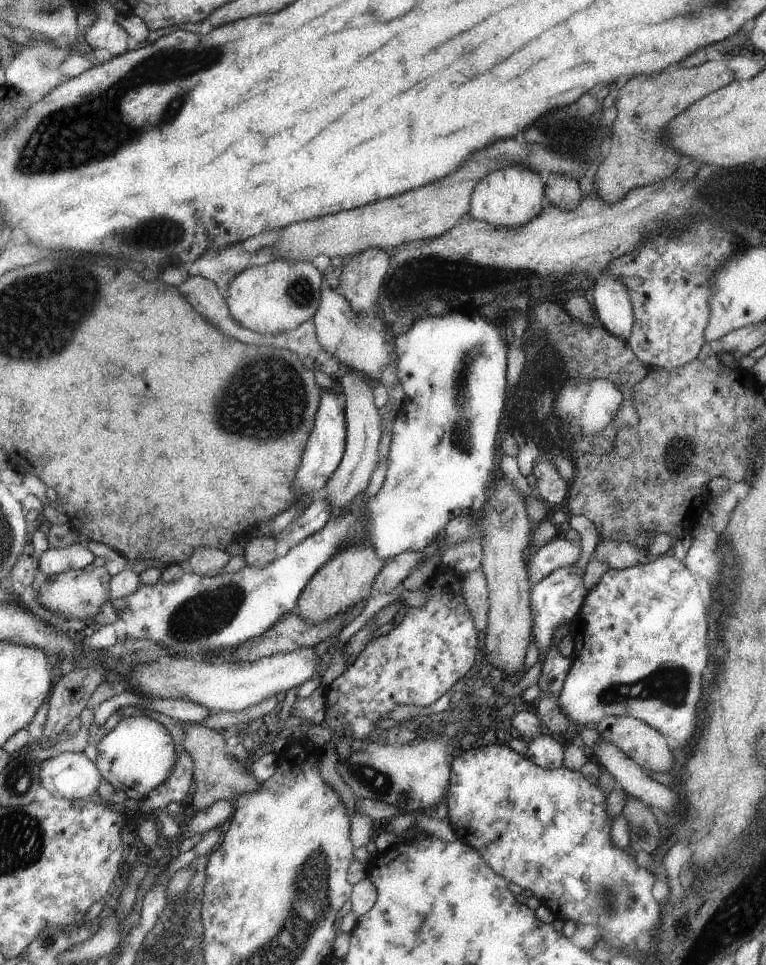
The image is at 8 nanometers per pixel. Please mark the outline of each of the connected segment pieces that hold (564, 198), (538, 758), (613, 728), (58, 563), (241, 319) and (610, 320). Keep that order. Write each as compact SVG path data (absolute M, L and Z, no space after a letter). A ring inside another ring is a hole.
M553 172L545 174L545 177L547 178L545 201L563 210L573 210L581 199L577 179Z
M542 731L540 736L535 736L527 741L527 752L524 755L533 763L542 768L559 768L563 758L563 748L553 740L551 734Z
M607 716L599 718L599 721L592 725L599 736L605 740L611 740L621 752L625 752L645 772L666 773L673 762L673 756L669 754L669 748L663 740L663 736L653 727L638 719L623 716Z
M84 539L73 542L69 546L49 548L40 560L40 577L48 577L72 570L83 570L93 564L95 554L87 547Z
M263 259L239 272L223 291L231 317L244 328L259 334L294 330L314 317L319 307L321 276L311 262Z
M603 272L591 289L592 309L601 327L626 340L634 323L634 310L626 284Z

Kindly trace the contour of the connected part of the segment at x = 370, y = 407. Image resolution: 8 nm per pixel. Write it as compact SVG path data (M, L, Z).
M351 369L344 370L338 379L343 389L342 393L345 395L346 445L338 469L331 474L329 481L316 496L316 499L323 499L323 502L329 504L331 518L347 514L347 510L354 505L355 498L363 495L369 485L369 476L377 462L377 446L379 446L379 438L381 438L379 414L373 404L373 394L371 394L373 390L367 386L368 378L359 370Z

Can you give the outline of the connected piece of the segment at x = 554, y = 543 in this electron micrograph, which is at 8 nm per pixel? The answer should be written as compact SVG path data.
M563 536L553 537L545 546L533 549L529 555L531 562L527 562L531 583L542 581L553 570L574 565L580 553L579 542L569 542Z

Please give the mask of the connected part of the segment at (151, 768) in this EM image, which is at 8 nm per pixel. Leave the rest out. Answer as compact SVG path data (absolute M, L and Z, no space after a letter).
M141 714L121 718L118 726L105 735L97 744L96 763L104 779L113 786L114 791L122 791L129 799L139 801L151 790L170 777L170 772L178 760L173 740L167 729Z

